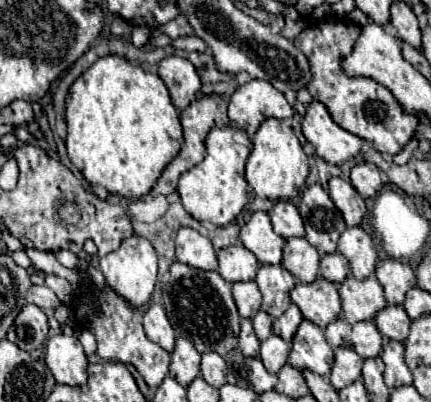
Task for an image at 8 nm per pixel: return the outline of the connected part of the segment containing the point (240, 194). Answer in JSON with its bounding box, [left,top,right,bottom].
[178,127,252,225]

